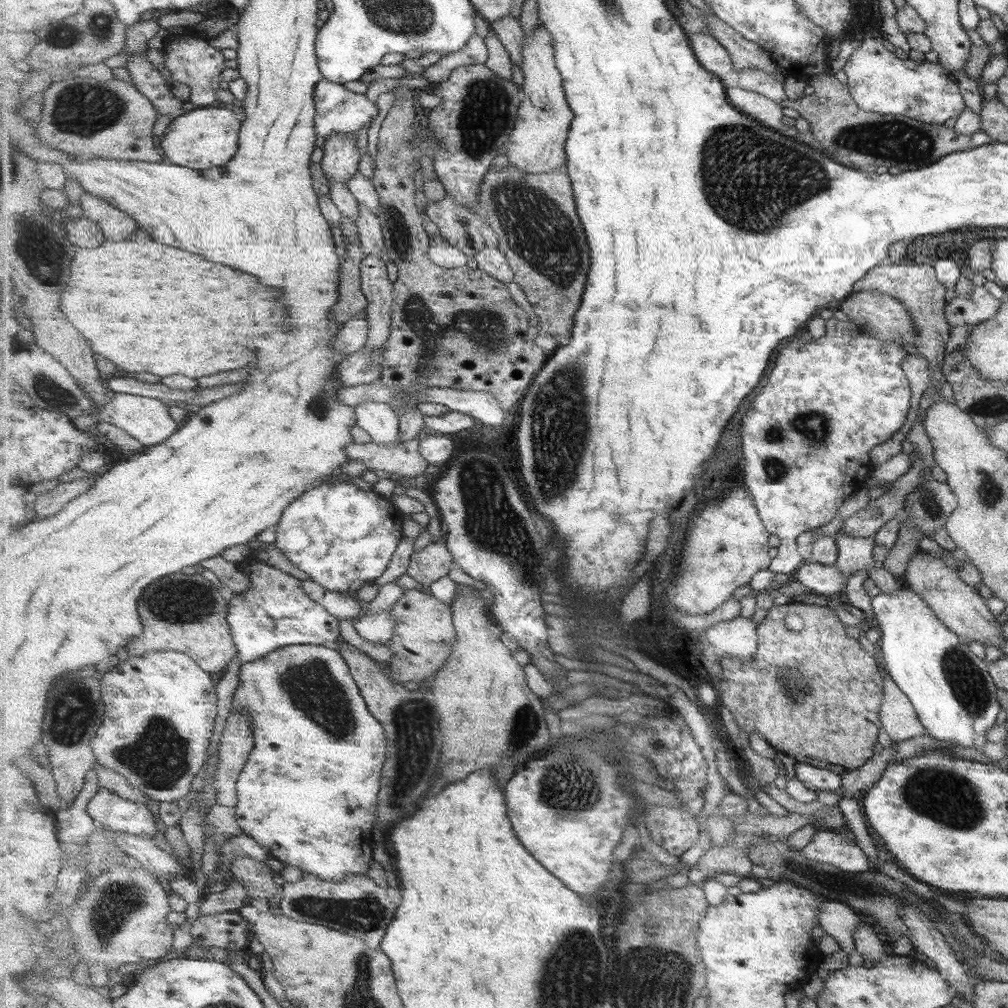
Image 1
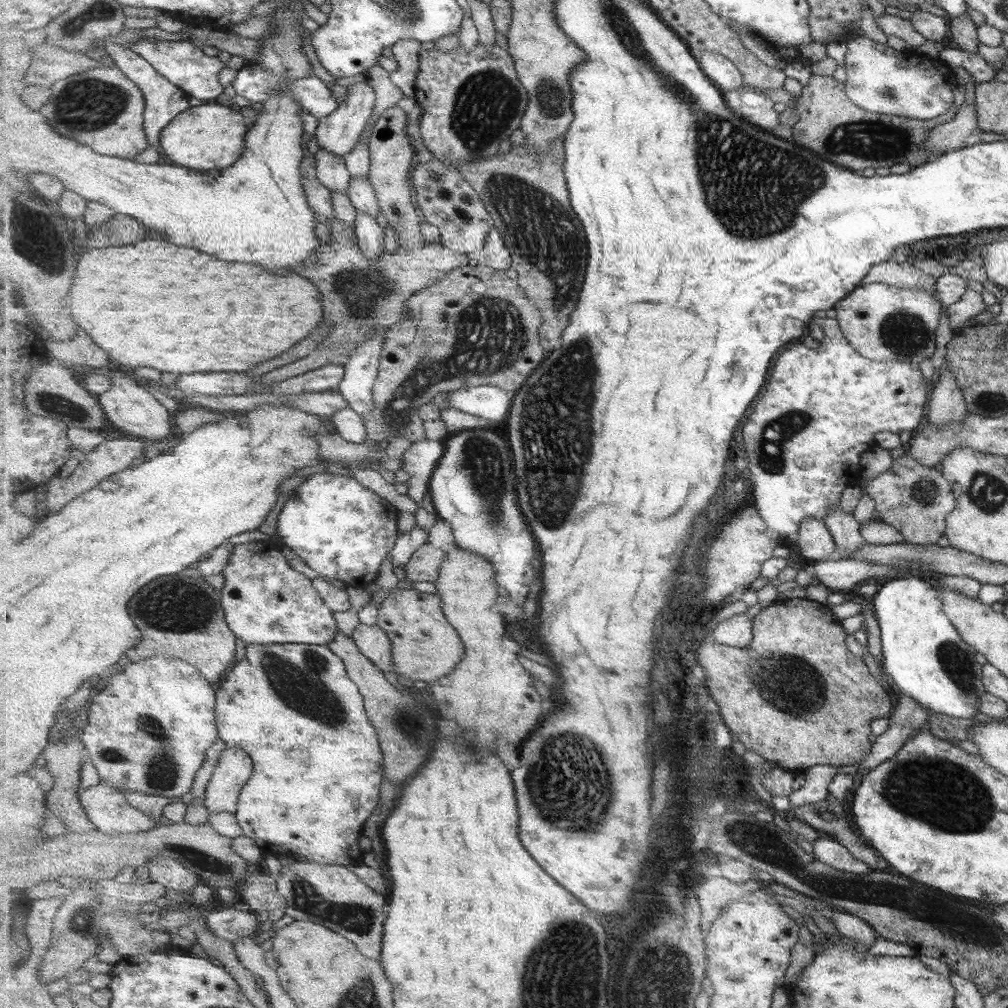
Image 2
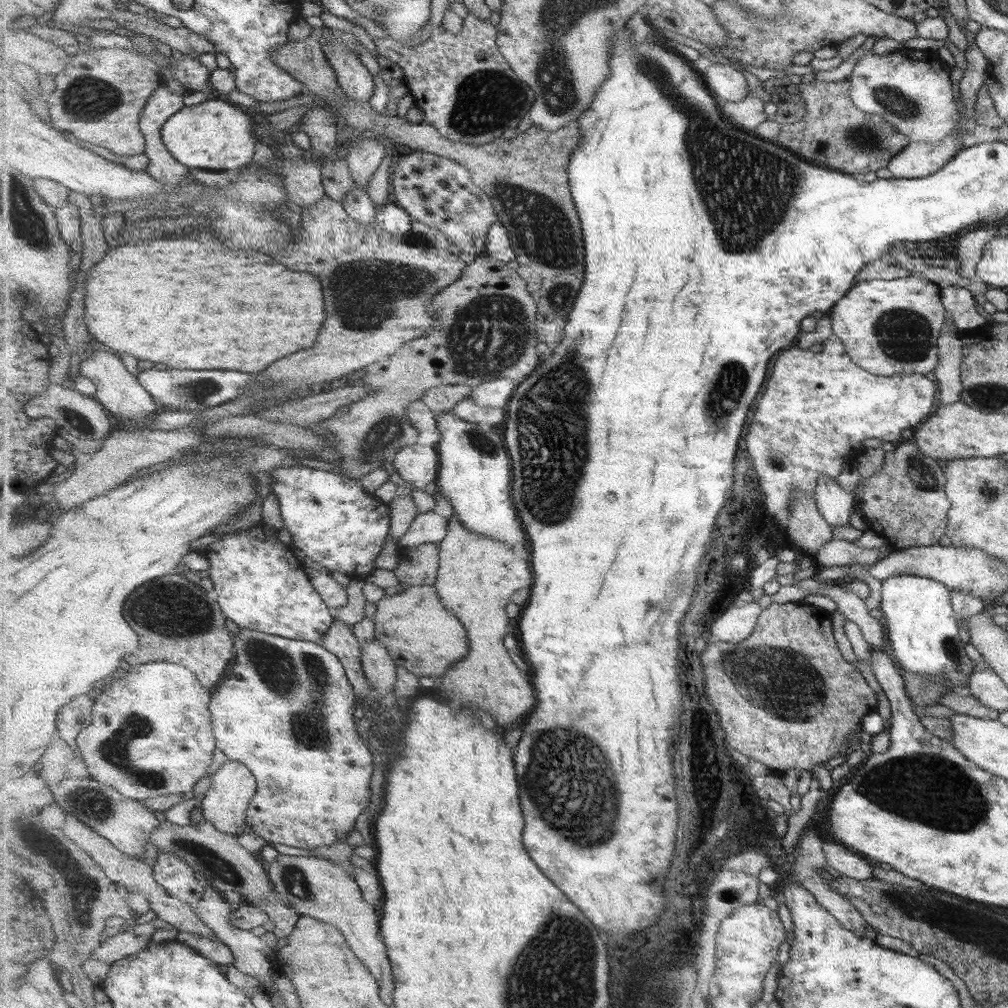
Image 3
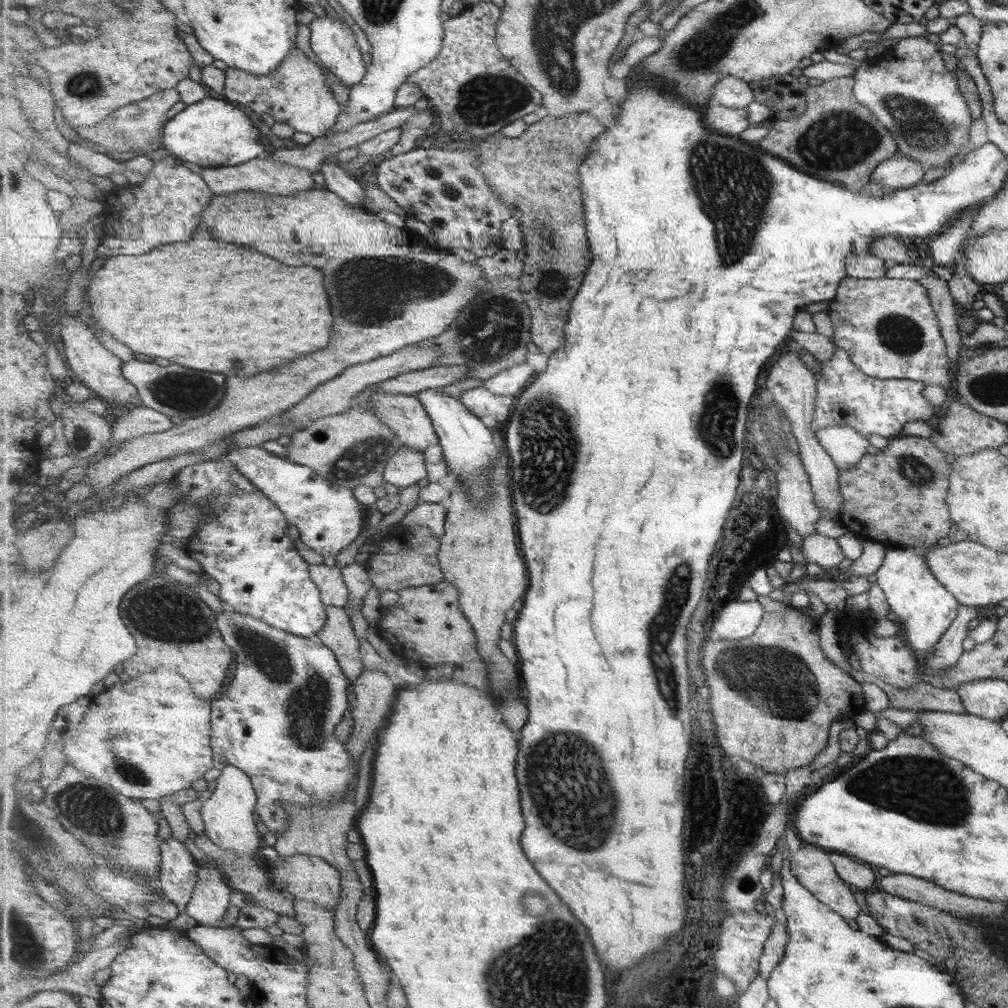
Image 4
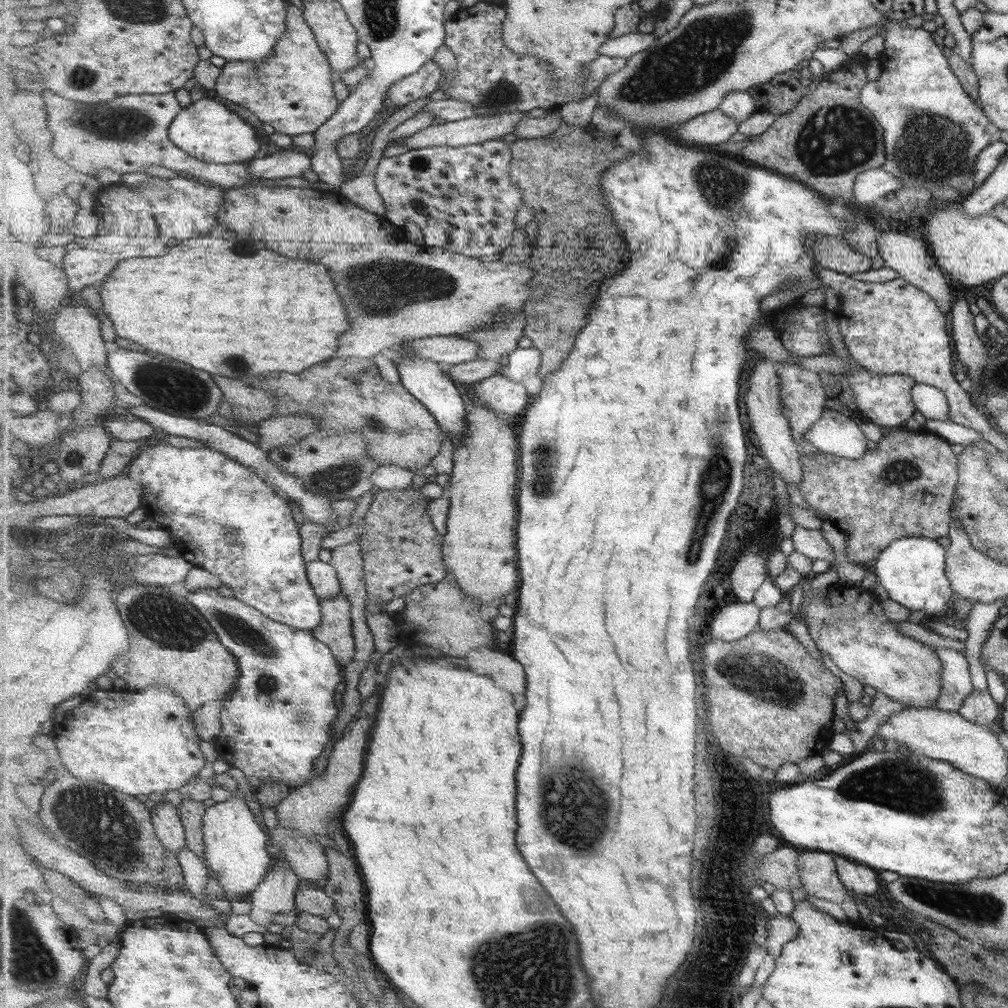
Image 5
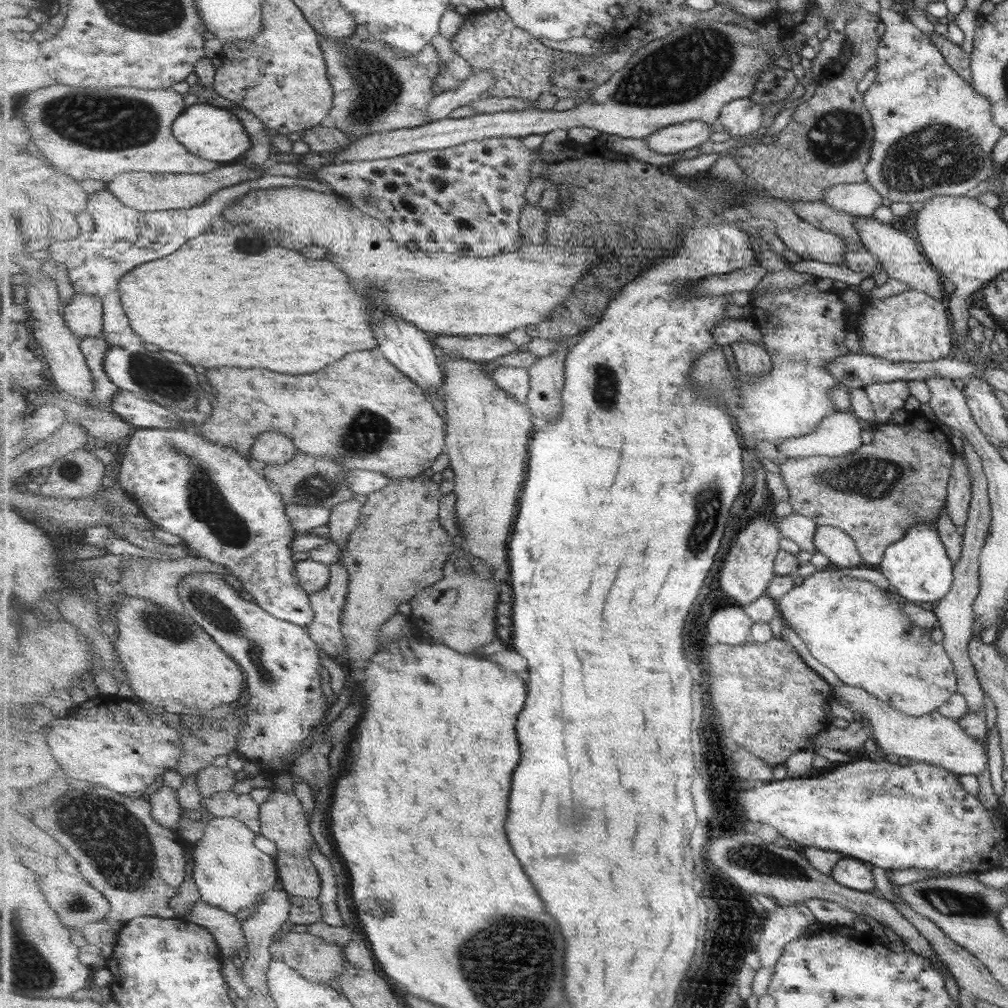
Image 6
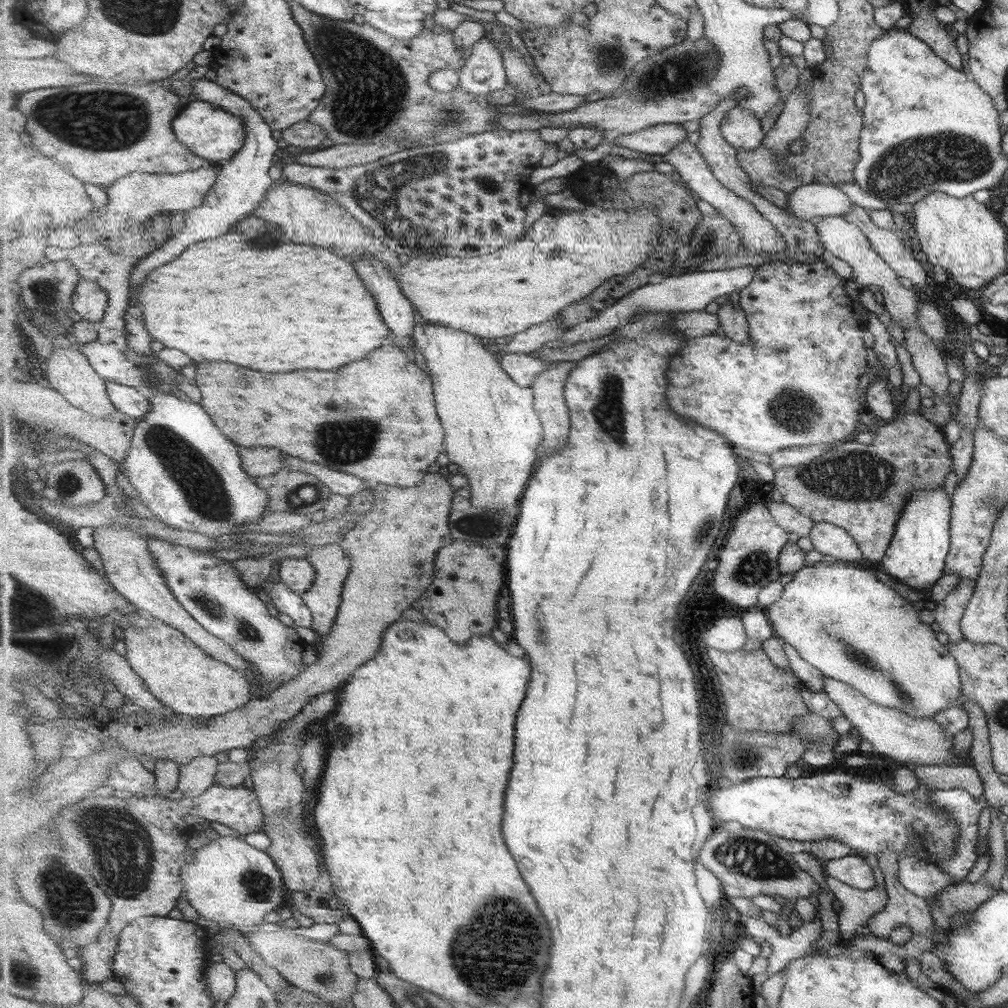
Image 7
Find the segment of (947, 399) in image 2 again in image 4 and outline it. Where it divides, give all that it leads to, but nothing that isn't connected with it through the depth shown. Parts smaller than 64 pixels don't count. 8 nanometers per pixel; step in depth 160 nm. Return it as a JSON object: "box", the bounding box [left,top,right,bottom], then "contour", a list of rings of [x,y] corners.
{"box":[917,276,963,363],"contour":[[[925,276],[919,278],[917,282],[928,292],[928,298],[931,300],[932,309],[940,326],[940,334],[945,339],[949,358],[955,363],[956,358],[963,352],[959,342],[961,332],[957,322],[955,302],[952,296],[949,296],[949,292],[945,292],[945,282],[939,280],[937,276]]]}

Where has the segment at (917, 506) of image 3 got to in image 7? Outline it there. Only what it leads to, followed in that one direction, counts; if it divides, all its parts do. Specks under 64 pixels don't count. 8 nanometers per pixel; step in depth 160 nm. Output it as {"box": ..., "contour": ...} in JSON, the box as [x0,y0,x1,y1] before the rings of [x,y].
{"box":[772,387,949,565],"contour":[[[917,387],[908,388],[909,394],[904,400],[904,404],[896,412],[896,418],[893,421],[887,422],[885,426],[877,428],[875,435],[873,434],[873,439],[868,445],[857,443],[854,439],[845,441],[844,443],[836,442],[835,446],[831,447],[828,451],[825,451],[818,458],[811,459],[807,464],[800,464],[799,466],[785,467],[781,468],[775,472],[772,487],[777,488],[778,492],[782,495],[782,500],[794,506],[797,510],[800,510],[807,518],[810,518],[813,523],[816,522],[826,522],[829,524],[834,524],[839,526],[842,530],[845,530],[851,539],[855,541],[856,547],[862,552],[862,558],[867,561],[871,561],[872,565],[877,565],[877,563],[882,559],[884,553],[888,548],[889,541],[893,539],[895,534],[895,522],[897,522],[900,517],[900,510],[906,501],[906,498],[910,495],[911,491],[915,489],[941,489],[943,488],[943,480],[945,480],[945,474],[949,472],[949,454],[947,454],[947,448],[943,444],[942,432],[937,430],[937,426],[933,426],[931,422],[927,422],[923,417],[923,414],[917,412],[919,407],[919,392],[917,392]]]}

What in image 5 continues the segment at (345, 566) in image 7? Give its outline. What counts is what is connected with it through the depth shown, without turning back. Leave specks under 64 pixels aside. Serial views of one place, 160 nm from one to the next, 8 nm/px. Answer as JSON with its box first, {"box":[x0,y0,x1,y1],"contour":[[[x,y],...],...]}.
{"box":[312,591,356,667],"contour":[[[341,591],[336,597],[320,599],[323,620],[312,633],[336,655],[342,667],[356,657],[356,638],[352,621],[352,602]]]}

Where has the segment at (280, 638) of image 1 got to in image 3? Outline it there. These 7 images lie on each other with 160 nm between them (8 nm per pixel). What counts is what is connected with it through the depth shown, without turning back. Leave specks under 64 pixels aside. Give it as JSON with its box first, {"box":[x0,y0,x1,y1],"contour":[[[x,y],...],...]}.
{"box":[198,522,334,645],"contour":[[[260,522],[260,525],[257,523],[253,527],[227,533],[221,540],[201,548],[198,552],[210,563],[208,572],[214,582],[217,601],[227,618],[237,626],[322,645],[324,636],[333,624],[334,610],[328,607],[321,593],[313,586],[307,569],[297,560],[291,545],[285,545],[279,540],[277,531],[273,526]]]}

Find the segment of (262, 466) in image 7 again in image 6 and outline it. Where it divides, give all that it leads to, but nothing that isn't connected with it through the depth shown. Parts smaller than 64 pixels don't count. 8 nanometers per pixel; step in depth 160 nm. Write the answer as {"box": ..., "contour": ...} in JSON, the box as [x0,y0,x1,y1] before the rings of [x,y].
{"box":[250,430,298,465],"contour":[[[278,430],[264,432],[253,445],[250,458],[266,465],[287,464],[297,456],[298,448],[291,438]]]}

